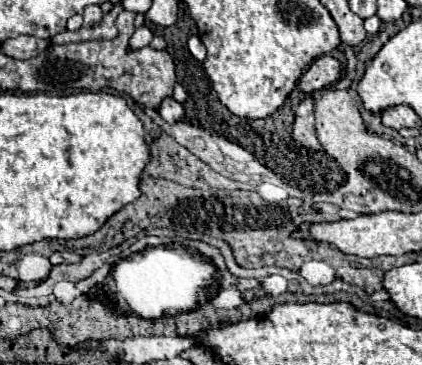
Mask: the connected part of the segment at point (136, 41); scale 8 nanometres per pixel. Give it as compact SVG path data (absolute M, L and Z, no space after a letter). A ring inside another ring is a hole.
M140 26L140 28L134 32L134 36L130 38L130 50L136 50L136 48L142 48L142 46L148 46L148 44L152 42L152 38L154 38L152 30L150 30L148 26Z

